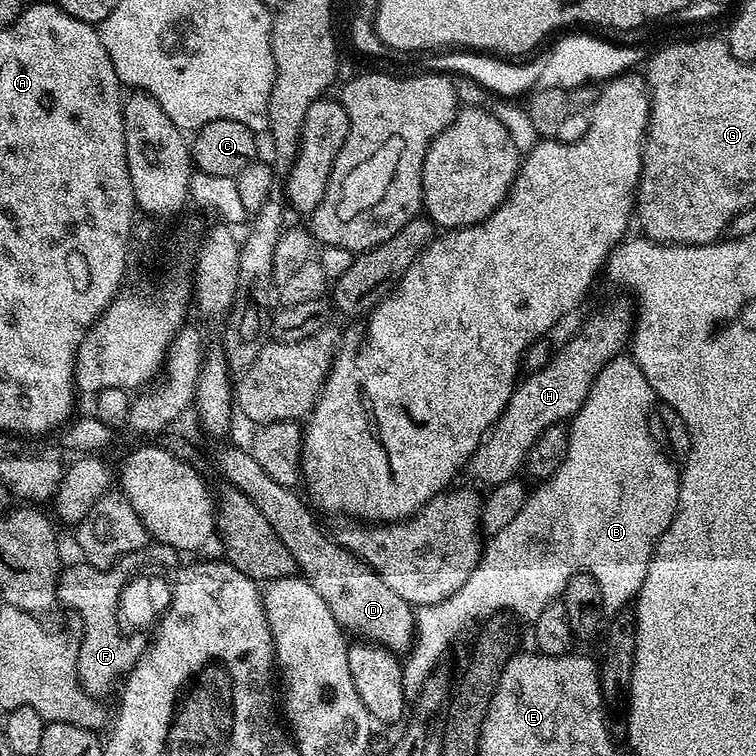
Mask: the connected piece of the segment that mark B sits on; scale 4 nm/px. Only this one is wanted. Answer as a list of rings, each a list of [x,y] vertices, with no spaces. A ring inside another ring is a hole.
[[[618,355],[601,370],[592,383],[586,402],[570,421],[568,449],[562,466],[558,466],[549,480],[536,489],[533,487],[528,493],[526,506],[518,510],[518,518],[513,518],[485,543],[478,566],[474,574],[466,578],[462,590],[450,594],[446,602],[434,602],[434,606],[415,609],[416,639],[402,660],[405,701],[414,702],[420,697],[426,678],[437,669],[436,662],[447,654],[448,647],[472,623],[475,625],[501,610],[538,613],[550,602],[559,601],[566,590],[566,582],[579,572],[589,572],[594,582],[598,582],[605,613],[625,611],[635,601],[656,544],[674,518],[680,493],[677,465],[654,442],[648,429],[648,415],[653,407],[654,393],[650,382],[646,382],[631,355]]]

